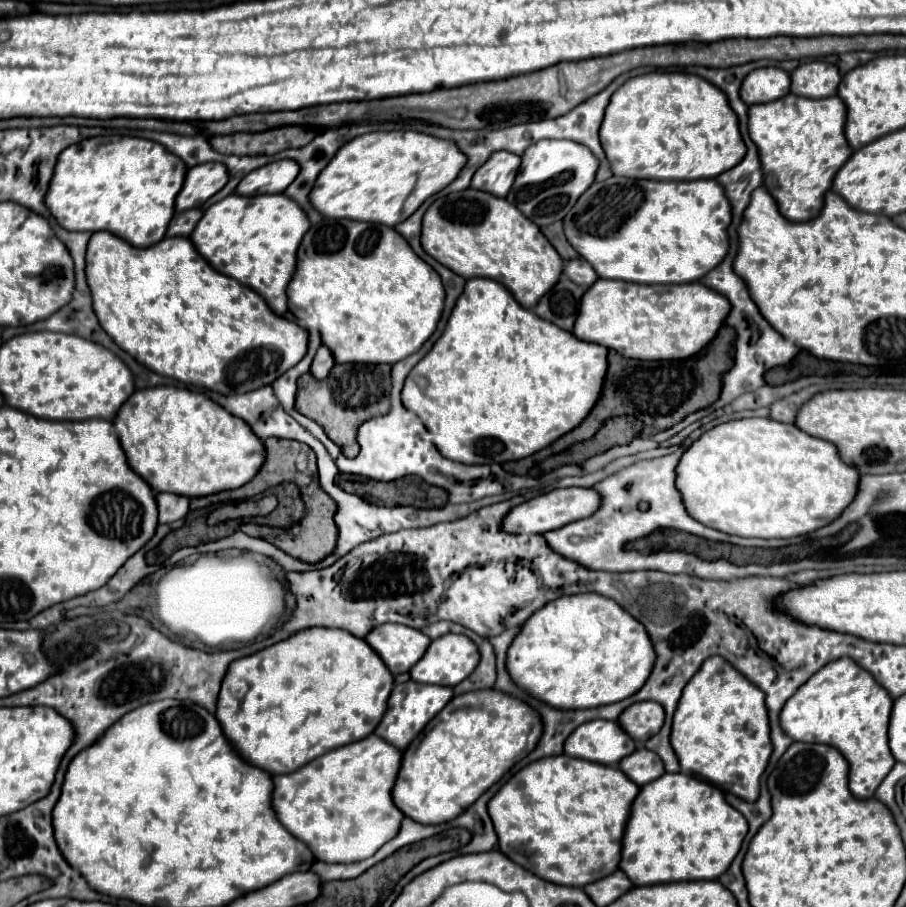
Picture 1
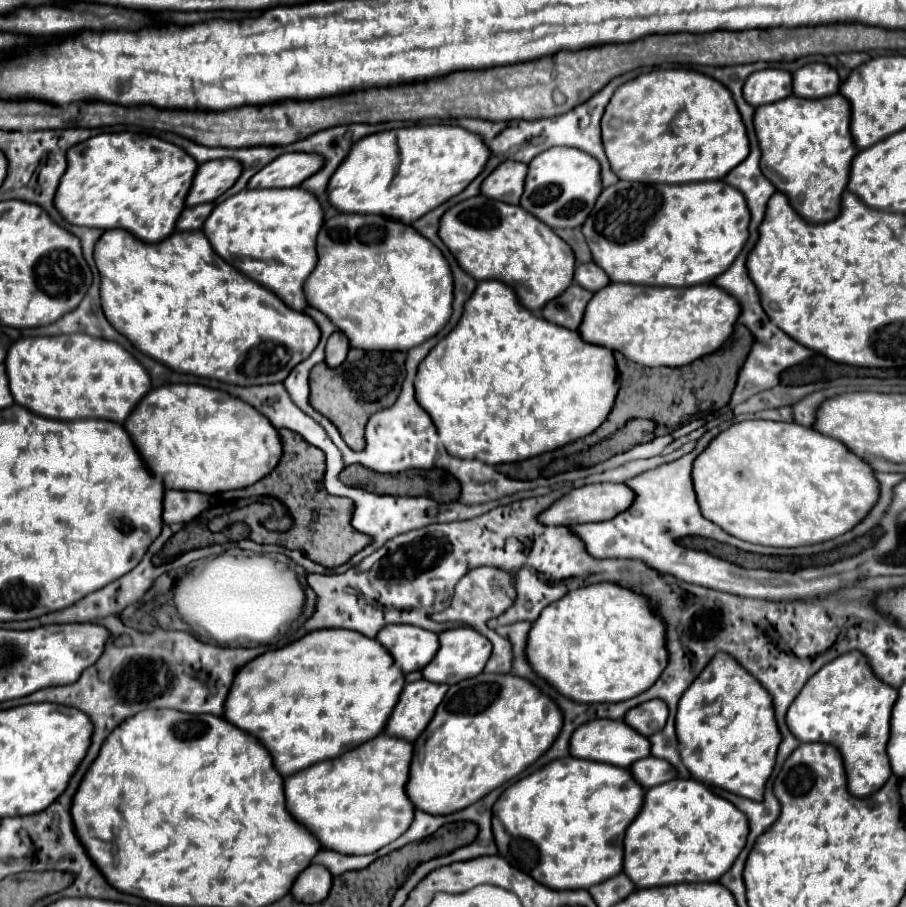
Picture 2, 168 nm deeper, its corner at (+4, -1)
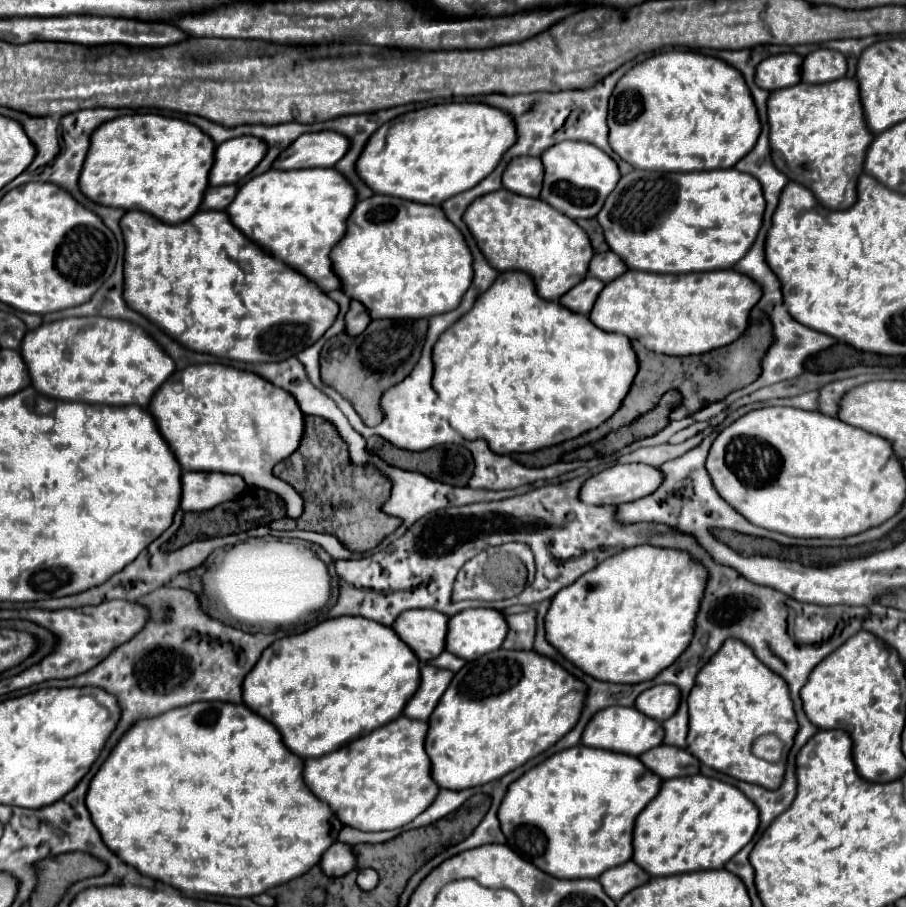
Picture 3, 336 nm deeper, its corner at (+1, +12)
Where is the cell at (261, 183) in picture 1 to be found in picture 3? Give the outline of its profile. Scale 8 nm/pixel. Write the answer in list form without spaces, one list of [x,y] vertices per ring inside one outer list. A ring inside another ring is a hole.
[[[333,131],[305,133],[291,143],[273,161],[271,169],[307,169],[307,167],[333,167],[349,149],[349,141]]]

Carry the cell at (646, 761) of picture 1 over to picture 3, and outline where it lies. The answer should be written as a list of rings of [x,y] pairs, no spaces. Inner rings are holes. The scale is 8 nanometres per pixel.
[[[659,745],[657,749],[649,749],[649,753],[643,753],[639,759],[661,779],[699,773],[699,761],[687,749],[671,745]]]

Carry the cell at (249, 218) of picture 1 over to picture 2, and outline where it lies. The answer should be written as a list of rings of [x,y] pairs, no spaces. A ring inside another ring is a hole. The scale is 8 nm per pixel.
[[[270,188],[270,190],[242,190],[214,208],[214,214],[204,222],[204,234],[212,248],[226,260],[230,260],[242,274],[260,282],[278,294],[294,310],[306,310],[310,304],[304,296],[304,282],[318,264],[316,236],[324,224],[324,210],[310,190],[298,188]]]

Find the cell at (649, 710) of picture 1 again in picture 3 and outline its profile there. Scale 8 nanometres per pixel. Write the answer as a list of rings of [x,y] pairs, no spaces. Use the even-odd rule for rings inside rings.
[[[655,685],[637,697],[635,707],[655,721],[665,721],[679,707],[679,689],[675,685]]]

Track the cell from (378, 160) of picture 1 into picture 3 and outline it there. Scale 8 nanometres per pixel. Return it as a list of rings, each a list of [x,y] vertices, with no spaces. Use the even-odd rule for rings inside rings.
[[[483,103],[431,105],[399,117],[397,123],[381,125],[369,137],[355,171],[373,193],[439,205],[485,179],[513,141],[511,117],[495,107]]]

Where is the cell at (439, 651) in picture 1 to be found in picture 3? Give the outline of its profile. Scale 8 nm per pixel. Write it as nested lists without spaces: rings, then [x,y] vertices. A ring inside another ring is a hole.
[[[465,609],[449,617],[445,651],[473,661],[501,647],[507,635],[503,613],[495,609]]]

